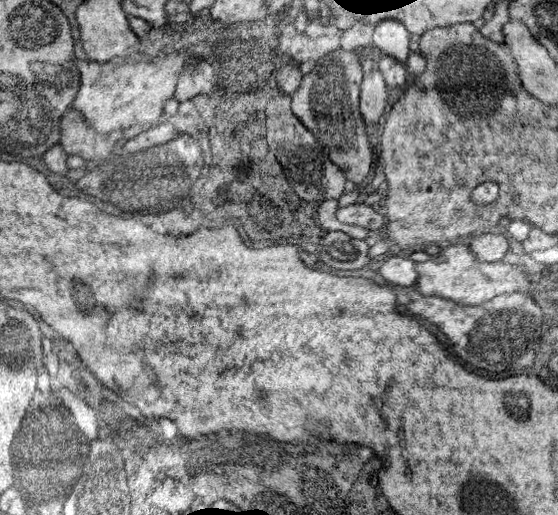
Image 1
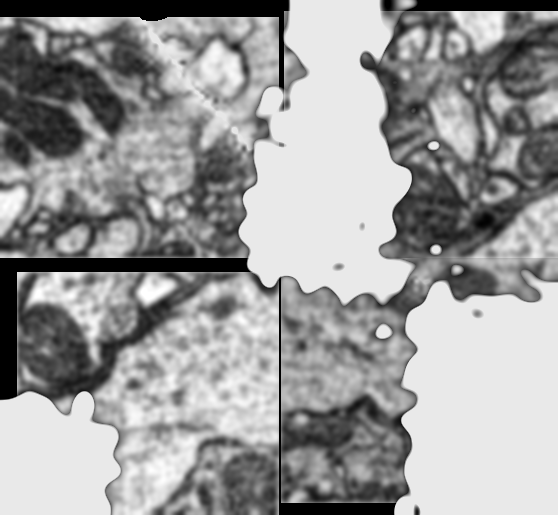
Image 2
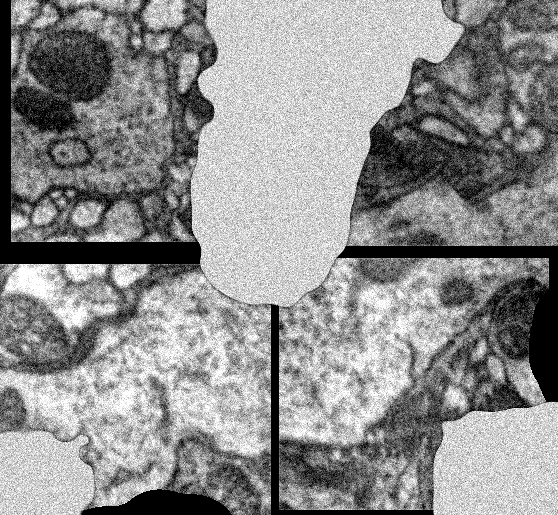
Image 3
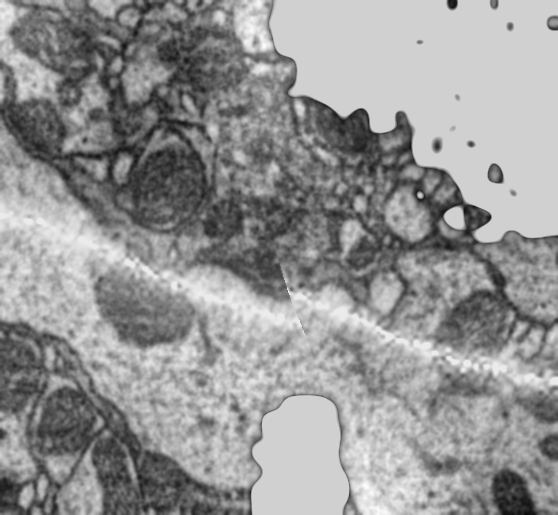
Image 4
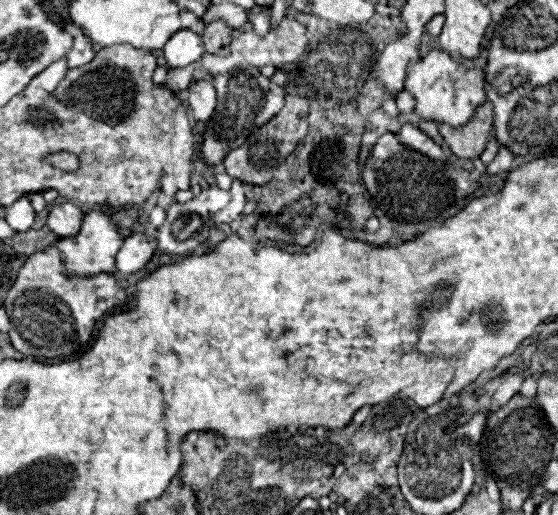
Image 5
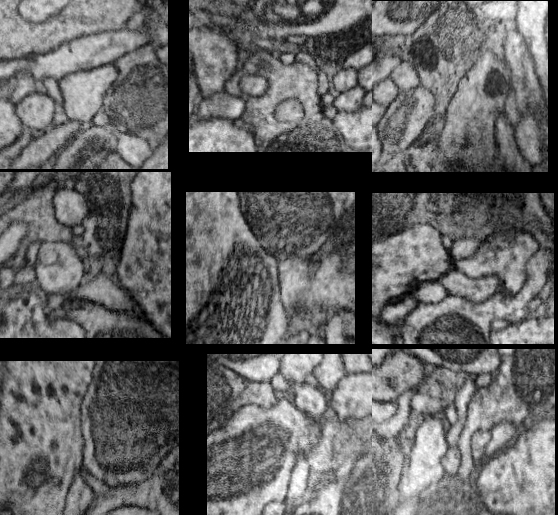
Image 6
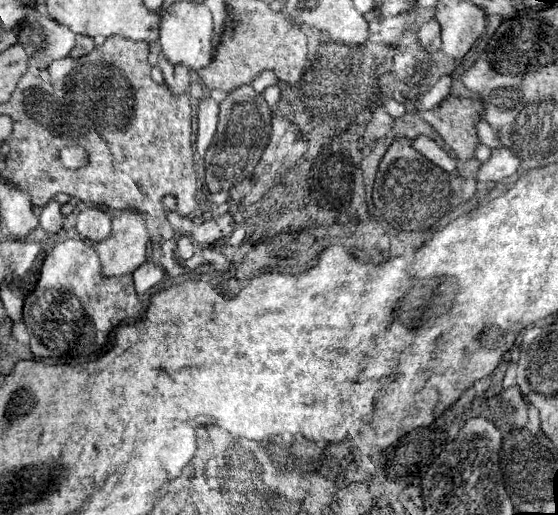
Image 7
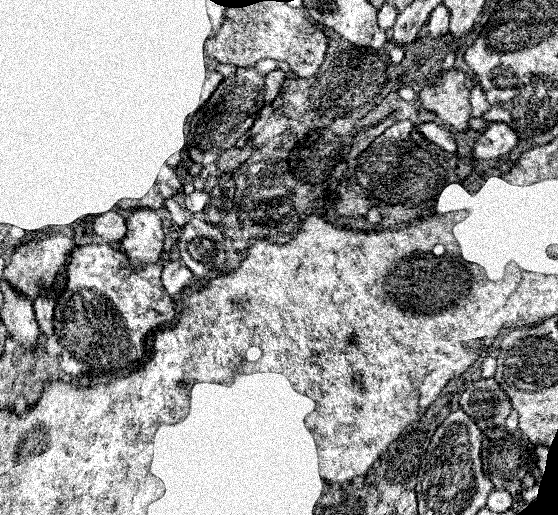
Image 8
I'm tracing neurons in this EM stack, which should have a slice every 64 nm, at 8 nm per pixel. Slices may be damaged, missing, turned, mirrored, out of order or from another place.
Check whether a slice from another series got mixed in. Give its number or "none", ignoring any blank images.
6

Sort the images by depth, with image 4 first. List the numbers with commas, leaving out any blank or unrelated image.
4, 2, 8, 7, 3, 5, 1

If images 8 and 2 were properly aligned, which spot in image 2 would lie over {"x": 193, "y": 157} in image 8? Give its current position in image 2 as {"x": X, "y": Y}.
{"x": 211, "y": 186}

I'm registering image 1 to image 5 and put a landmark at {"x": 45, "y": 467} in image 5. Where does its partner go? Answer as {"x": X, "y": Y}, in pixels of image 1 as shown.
{"x": 489, "y": 491}

